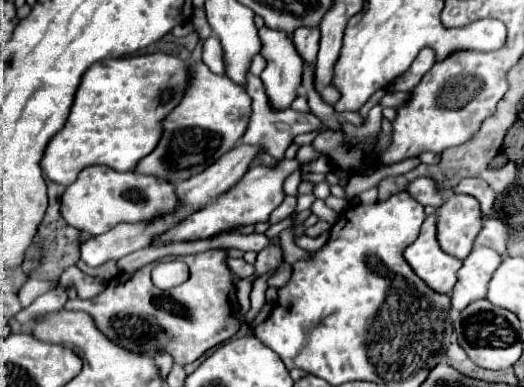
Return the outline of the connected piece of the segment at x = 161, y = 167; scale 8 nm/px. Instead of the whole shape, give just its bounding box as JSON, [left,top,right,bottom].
[135,64,251,182]

